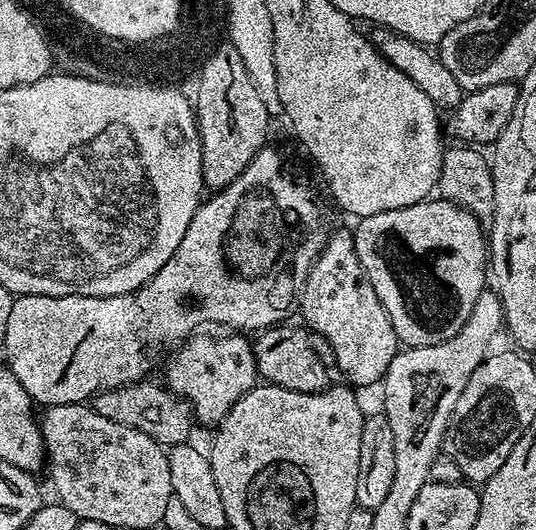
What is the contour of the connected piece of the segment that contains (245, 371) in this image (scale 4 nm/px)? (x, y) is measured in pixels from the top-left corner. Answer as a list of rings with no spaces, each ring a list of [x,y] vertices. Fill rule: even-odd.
[[[197,332],[179,343],[176,355],[164,370],[167,389],[183,398],[192,408],[195,421],[215,427],[234,408],[246,391],[257,385],[256,351],[240,332],[225,333],[225,338],[211,338],[208,332]]]

